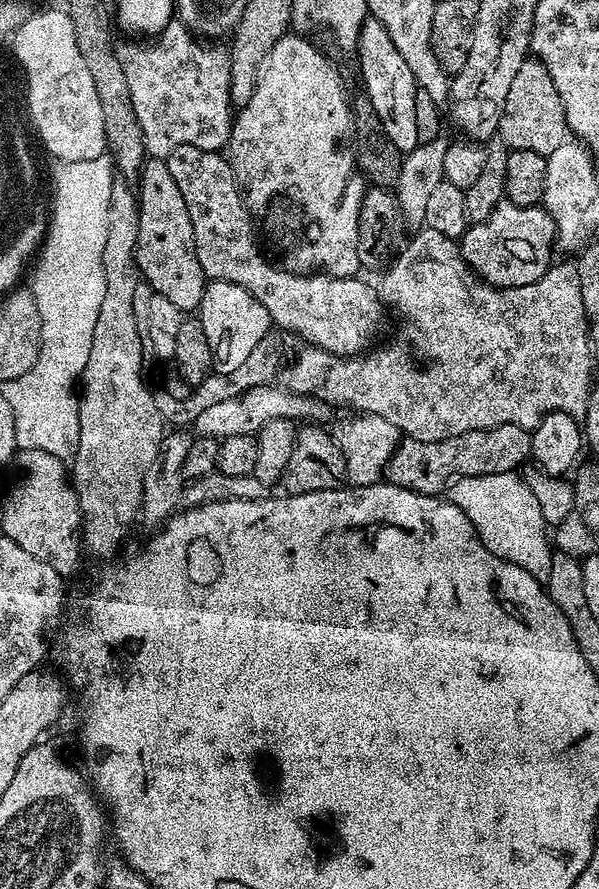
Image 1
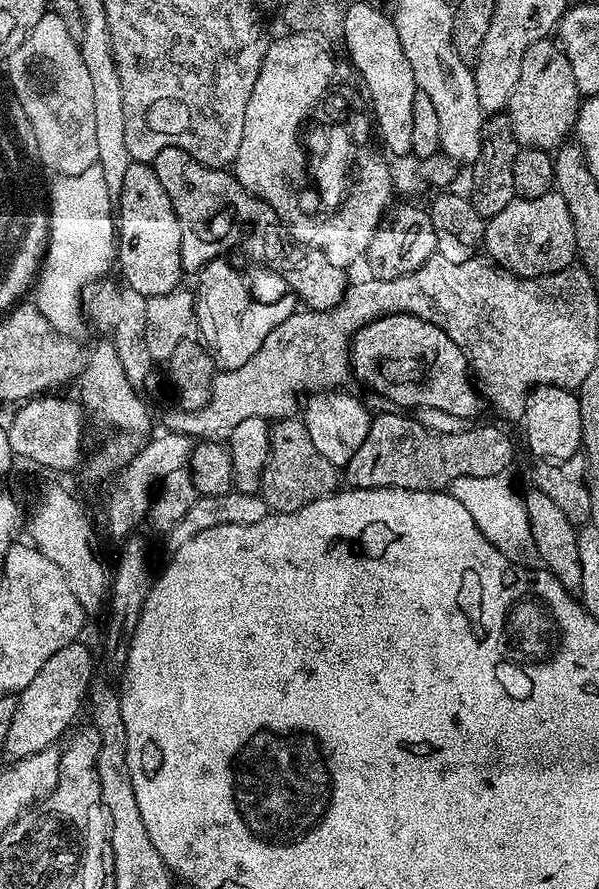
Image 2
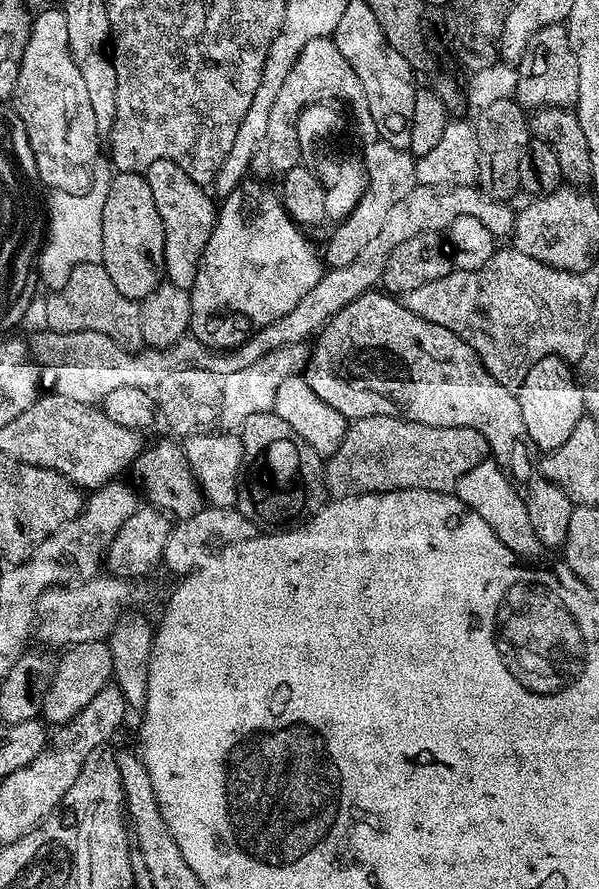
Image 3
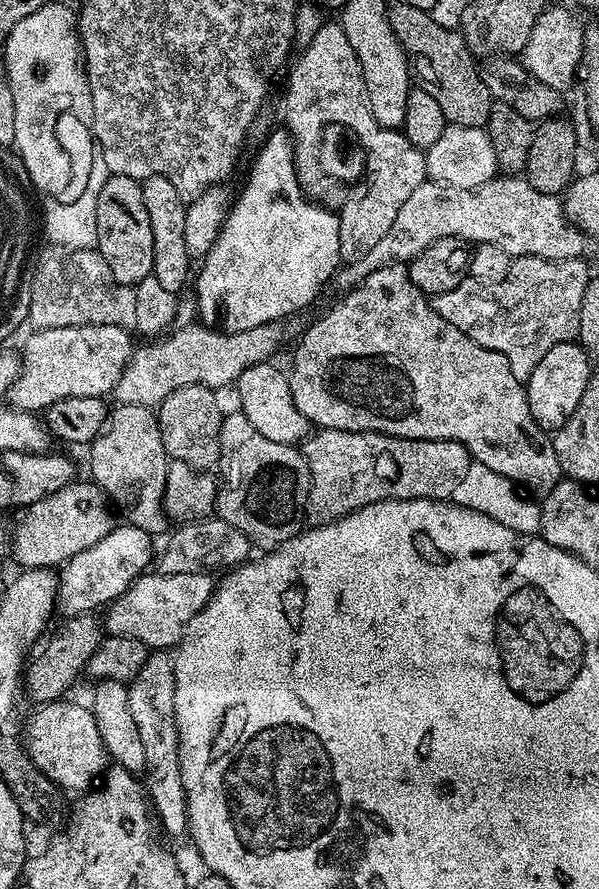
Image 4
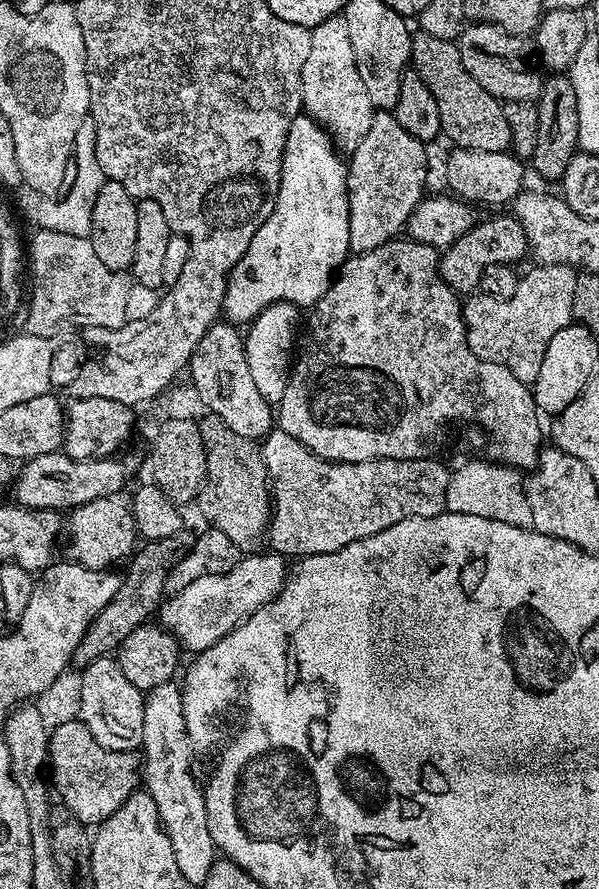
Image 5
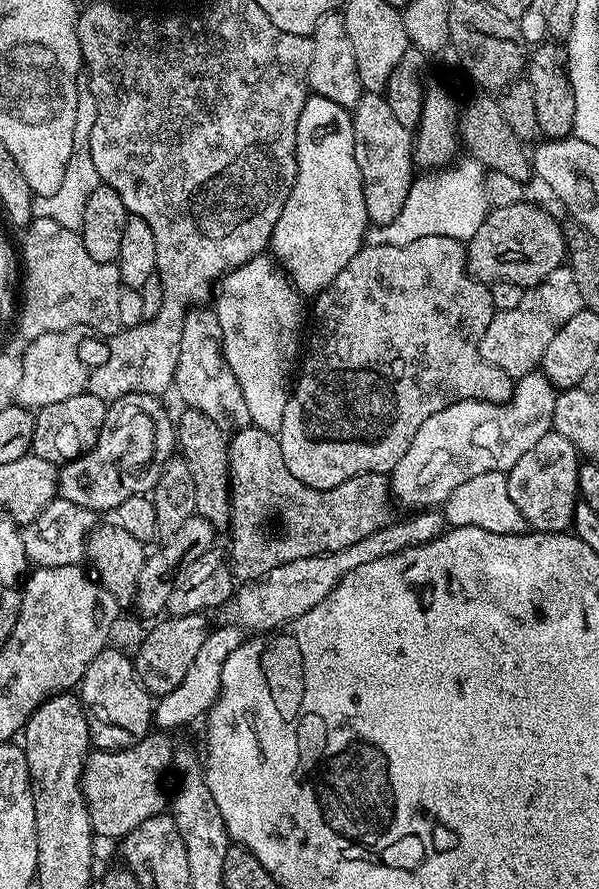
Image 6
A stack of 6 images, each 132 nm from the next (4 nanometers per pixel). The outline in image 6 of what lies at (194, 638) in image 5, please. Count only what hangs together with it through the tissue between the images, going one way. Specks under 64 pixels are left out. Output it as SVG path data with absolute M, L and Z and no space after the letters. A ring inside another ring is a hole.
M420 510L409 516L412 516L409 520L385 524L377 532L370 534L370 538L362 538L362 542L354 542L354 546L346 550L334 550L330 554L298 558L294 562L280 564L259 580L237 587L230 601L231 623L244 630L253 628L251 631L256 634L279 630L289 620L296 620L306 610L318 606L318 602L322 602L322 598L326 598L326 594L330 594L330 590L334 590L334 586L338 586L340 579L350 574L350 570L358 570L358 566L374 562L374 558L386 558L395 552L437 540L446 531L443 511Z

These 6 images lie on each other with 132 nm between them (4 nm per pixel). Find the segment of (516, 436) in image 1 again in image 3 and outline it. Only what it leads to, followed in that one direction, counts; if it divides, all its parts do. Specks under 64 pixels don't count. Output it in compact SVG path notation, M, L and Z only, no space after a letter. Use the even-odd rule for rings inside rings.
M367 416L349 423L338 450L334 450L334 454L327 457L324 466L324 486L336 498L347 495L360 496L363 492L393 492L399 488L452 492L458 478L462 478L466 470L474 470L478 462L489 459L489 456L486 438L482 438L478 430L426 426L402 420L399 416Z

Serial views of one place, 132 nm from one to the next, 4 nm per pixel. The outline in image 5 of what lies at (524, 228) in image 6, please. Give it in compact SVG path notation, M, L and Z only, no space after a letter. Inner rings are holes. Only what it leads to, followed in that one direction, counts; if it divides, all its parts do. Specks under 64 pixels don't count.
M492 216L489 220L473 223L466 234L462 234L453 244L439 253L440 277L458 294L472 294L479 289L482 274L495 264L519 265L523 256L529 255L528 239L515 216Z

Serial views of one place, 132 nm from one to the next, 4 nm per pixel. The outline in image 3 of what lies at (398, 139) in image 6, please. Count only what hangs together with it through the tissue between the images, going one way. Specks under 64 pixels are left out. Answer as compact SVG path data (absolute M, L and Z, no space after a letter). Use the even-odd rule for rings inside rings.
M366 120L366 124L358 132L358 138L362 140L360 156L366 171L367 184L353 212L335 225L336 233L329 238L328 249L323 249L322 260L328 268L346 266L349 262L354 262L354 257L374 239L379 228L386 223L386 214L390 214L394 202L406 198L406 194L410 194L410 190L417 185L415 178L417 157L408 149L395 148L380 138L374 120Z

